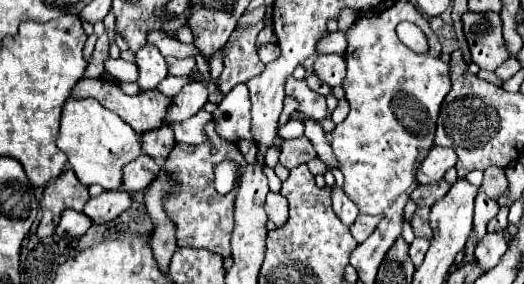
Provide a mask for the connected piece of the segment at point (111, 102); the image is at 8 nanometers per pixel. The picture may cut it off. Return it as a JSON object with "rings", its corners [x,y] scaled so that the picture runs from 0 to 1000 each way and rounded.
{"rings":[[[156,271],[156,278],[141,299],[137,335],[141,335],[141,342],[179,342],[179,349],[187,349],[202,384],[210,384],[210,391],[218,391],[221,405],[229,405],[263,475],[309,447],[309,440],[313,440],[313,412],[317,412],[317,384],[321,384],[324,356],[328,356],[324,342],[309,335],[302,313],[248,342],[248,335],[233,327],[233,313],[229,313],[221,292],[210,292],[210,285],[202,285],[202,278],[164,278],[164,271]]]}

